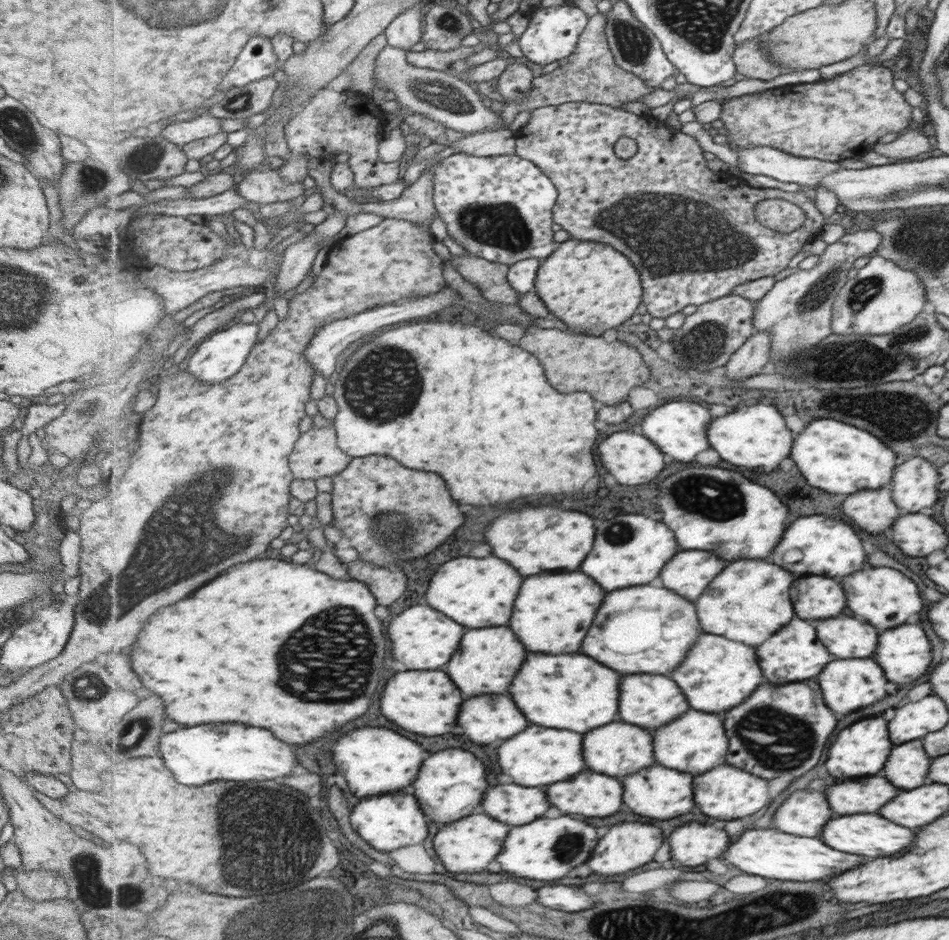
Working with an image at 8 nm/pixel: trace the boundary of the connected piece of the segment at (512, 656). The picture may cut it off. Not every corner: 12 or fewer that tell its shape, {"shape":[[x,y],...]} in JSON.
{"shape":[[509,626],[471,630],[449,662],[469,696],[507,694],[527,650]]}

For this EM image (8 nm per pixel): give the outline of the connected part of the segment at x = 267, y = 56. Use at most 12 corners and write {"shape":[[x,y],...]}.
{"shape":[[272,39],[244,45],[219,91],[247,86],[280,68]]}

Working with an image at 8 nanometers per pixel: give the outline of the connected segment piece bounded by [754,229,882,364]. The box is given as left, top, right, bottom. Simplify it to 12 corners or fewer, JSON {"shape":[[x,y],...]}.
{"shape":[[873,229],[844,234],[754,310],[773,362],[832,333],[832,304]]}

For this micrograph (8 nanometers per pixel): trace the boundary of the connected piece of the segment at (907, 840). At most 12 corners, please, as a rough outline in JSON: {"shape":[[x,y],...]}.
{"shape":[[877,814],[830,819],[817,838],[847,854],[879,858],[913,832]]}

